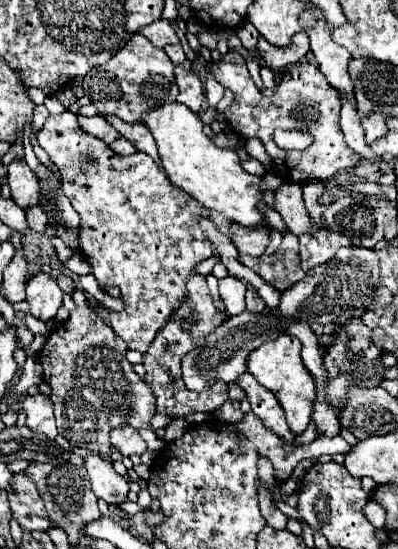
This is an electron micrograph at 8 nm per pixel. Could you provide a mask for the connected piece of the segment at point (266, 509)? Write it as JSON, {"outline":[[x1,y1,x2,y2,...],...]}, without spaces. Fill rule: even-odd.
{"outline":[[263,488,263,490,259,492,259,506,261,506,263,518,267,520,267,524,269,524,271,528,275,528,275,530,285,530,285,526,287,526,287,516,285,516,277,506,273,506,267,488]]}

